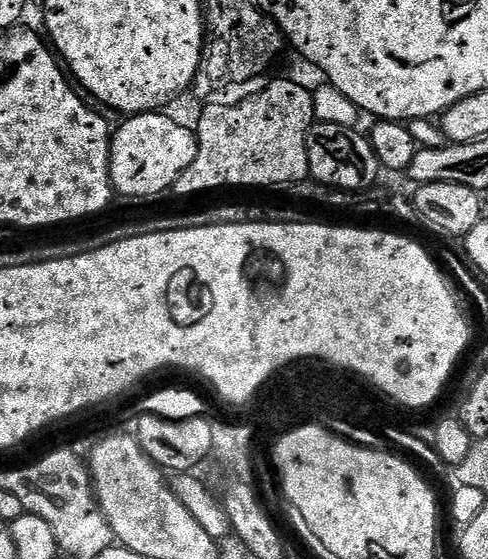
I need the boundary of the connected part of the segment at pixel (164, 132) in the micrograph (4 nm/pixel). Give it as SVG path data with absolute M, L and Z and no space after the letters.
M148 112L146 114L130 115L118 127L114 127L111 136L111 185L116 195L124 194L127 198L151 198L154 194L170 191L175 181L193 164L197 156L199 139L196 131L182 126L175 118L170 118L167 112Z

